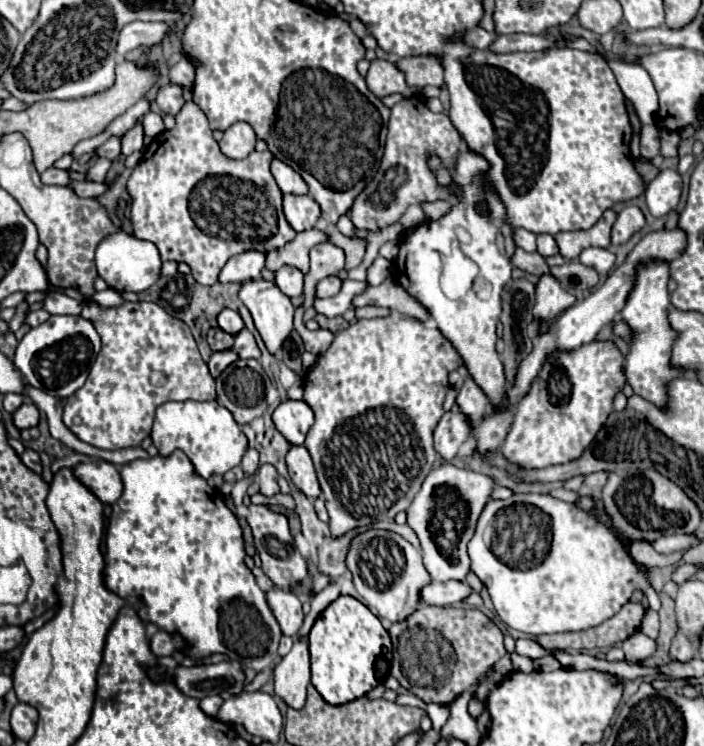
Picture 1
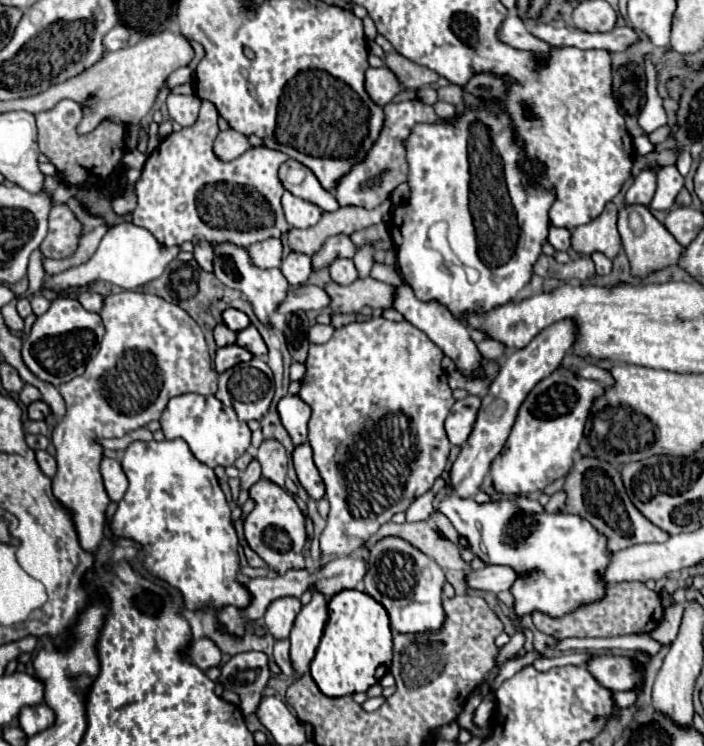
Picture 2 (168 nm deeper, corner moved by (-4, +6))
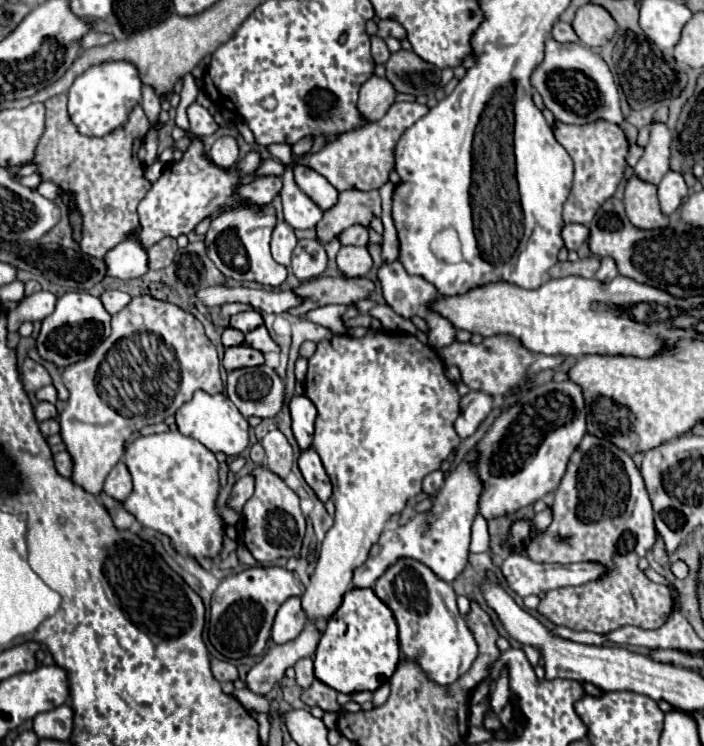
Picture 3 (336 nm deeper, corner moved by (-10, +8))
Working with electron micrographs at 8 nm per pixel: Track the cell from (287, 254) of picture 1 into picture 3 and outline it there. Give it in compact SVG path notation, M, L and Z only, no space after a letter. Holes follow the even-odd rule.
M348 189L342 191L338 203L324 211L322 221L316 225L318 239L328 243L330 239L338 237L350 225L370 225L372 217L380 215L380 195L378 191L356 191Z

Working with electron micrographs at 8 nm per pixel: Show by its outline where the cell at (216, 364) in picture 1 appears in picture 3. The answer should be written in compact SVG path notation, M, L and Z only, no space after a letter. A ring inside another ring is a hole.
M238 345L238 347L228 347L224 353L224 367L226 371L242 369L242 367L258 367L264 363L264 357L260 351L248 347L248 345Z

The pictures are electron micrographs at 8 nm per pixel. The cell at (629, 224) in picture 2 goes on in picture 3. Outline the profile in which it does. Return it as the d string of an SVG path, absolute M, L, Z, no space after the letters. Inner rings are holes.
M632 175L626 183L626 191L624 191L622 201L624 201L624 207L626 207L630 221L636 227L656 229L656 227L668 225L664 213L660 211L654 183L644 183L640 177Z

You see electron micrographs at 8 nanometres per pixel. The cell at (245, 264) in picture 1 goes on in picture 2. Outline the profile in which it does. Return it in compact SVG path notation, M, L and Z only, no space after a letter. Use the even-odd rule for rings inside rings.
M266 239L262 243L254 243L248 247L250 261L258 265L258 269L280 267L282 263L282 241L280 239Z

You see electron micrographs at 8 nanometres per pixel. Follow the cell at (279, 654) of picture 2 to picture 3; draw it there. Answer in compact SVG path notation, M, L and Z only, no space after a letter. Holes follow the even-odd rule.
M310 657L300 659L300 661L294 665L294 669L296 669L296 683L298 683L302 689L308 689L308 687L312 685L312 681L316 679L316 677L314 677L314 663L312 663L312 659L310 659Z

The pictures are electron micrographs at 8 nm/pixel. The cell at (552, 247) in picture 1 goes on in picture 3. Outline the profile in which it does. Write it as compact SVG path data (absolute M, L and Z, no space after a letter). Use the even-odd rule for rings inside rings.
M566 225L562 231L562 237L568 251L576 251L584 241L588 241L590 229L586 225Z

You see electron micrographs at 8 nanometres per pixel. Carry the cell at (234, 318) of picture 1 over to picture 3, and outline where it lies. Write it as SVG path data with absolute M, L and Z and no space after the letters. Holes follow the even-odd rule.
M244 311L244 313L230 317L230 325L242 333L248 333L248 331L260 327L262 323L264 321L262 321L262 315L258 311Z

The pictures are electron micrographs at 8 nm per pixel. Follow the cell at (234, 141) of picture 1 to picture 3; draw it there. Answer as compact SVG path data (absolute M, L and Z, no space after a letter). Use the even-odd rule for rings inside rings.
M220 137L216 139L216 143L210 149L210 159L218 165L218 167L230 167L234 165L234 161L238 159L238 145L234 137Z

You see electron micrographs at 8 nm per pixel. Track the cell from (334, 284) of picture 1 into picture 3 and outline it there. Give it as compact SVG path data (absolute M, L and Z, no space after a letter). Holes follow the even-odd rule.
M342 247L336 257L340 273L346 277L362 277L372 267L372 257L366 247Z

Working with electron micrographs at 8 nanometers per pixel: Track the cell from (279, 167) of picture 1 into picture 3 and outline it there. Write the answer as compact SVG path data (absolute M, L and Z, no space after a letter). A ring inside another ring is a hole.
M296 165L294 167L294 179L296 185L322 209L330 209L336 205L338 201L338 191L336 187L332 187L332 183L328 183L328 179L324 179L320 173L304 167L304 165Z

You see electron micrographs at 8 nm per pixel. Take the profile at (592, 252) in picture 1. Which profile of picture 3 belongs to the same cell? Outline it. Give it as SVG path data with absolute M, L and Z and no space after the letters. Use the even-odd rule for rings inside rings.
M604 257L604 259L602 259L600 269L596 271L596 279L598 279L598 281L602 281L602 283L606 283L606 281L612 281L616 275L618 275L616 263L614 263L610 257Z

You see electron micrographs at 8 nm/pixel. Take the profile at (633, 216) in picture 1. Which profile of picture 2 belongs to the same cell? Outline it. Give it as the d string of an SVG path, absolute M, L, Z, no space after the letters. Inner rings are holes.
M654 169L642 171L638 177L634 177L634 183L626 193L624 205L644 205L644 207L648 207L652 197L654 197L654 191L656 191L656 171Z

